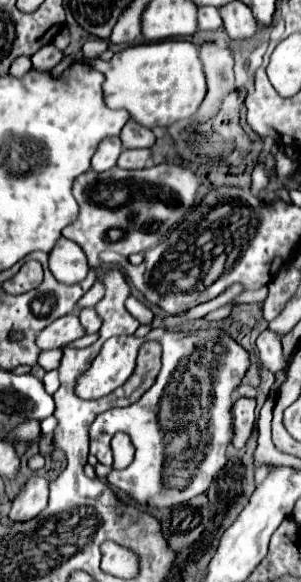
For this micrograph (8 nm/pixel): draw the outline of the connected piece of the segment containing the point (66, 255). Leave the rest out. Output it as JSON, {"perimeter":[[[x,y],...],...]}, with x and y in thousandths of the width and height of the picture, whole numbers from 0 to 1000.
{"perimeter":[[[203,405],[163,436],[163,464],[209,488],[256,488],[296,467],[289,440],[262,419]]]}

